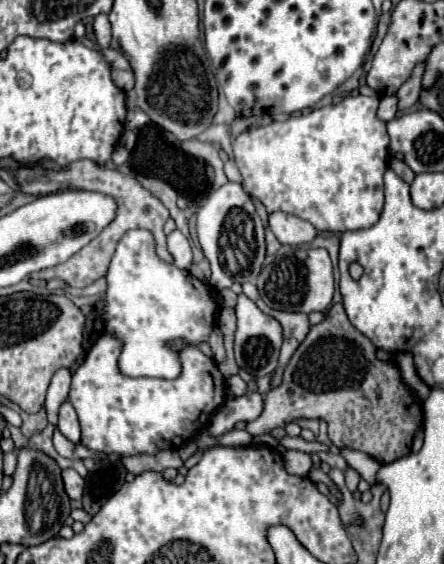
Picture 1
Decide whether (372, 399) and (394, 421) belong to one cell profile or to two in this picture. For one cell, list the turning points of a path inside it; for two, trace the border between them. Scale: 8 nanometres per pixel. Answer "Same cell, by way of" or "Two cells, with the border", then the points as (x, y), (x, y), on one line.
Same cell, by way of (378, 407), (399, 415)

